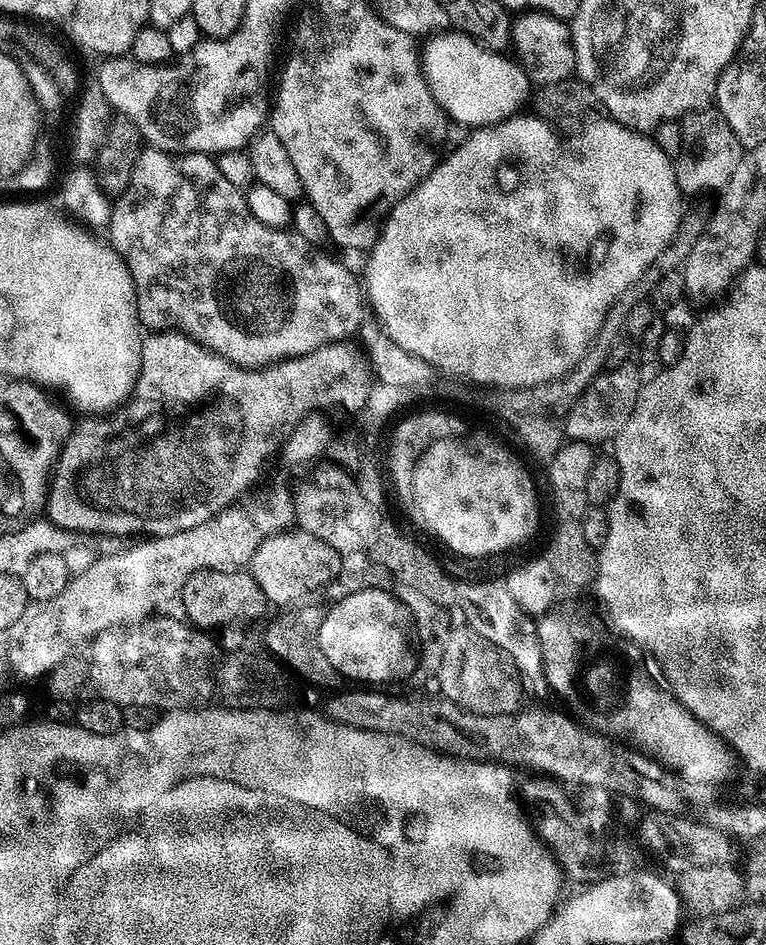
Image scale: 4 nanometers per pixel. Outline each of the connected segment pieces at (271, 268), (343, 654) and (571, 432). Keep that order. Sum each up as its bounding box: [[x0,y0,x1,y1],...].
[[106,147,366,370],[320,588,417,686],[562,362,640,446]]

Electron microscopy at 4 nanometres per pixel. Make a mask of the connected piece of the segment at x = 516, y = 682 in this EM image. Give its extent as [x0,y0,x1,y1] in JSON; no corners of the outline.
[438,627,526,716]

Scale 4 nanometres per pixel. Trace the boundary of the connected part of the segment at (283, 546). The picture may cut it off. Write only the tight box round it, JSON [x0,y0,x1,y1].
[250,530,342,606]

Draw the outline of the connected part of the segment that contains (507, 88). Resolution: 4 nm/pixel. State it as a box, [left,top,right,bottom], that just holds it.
[422,30,530,128]

